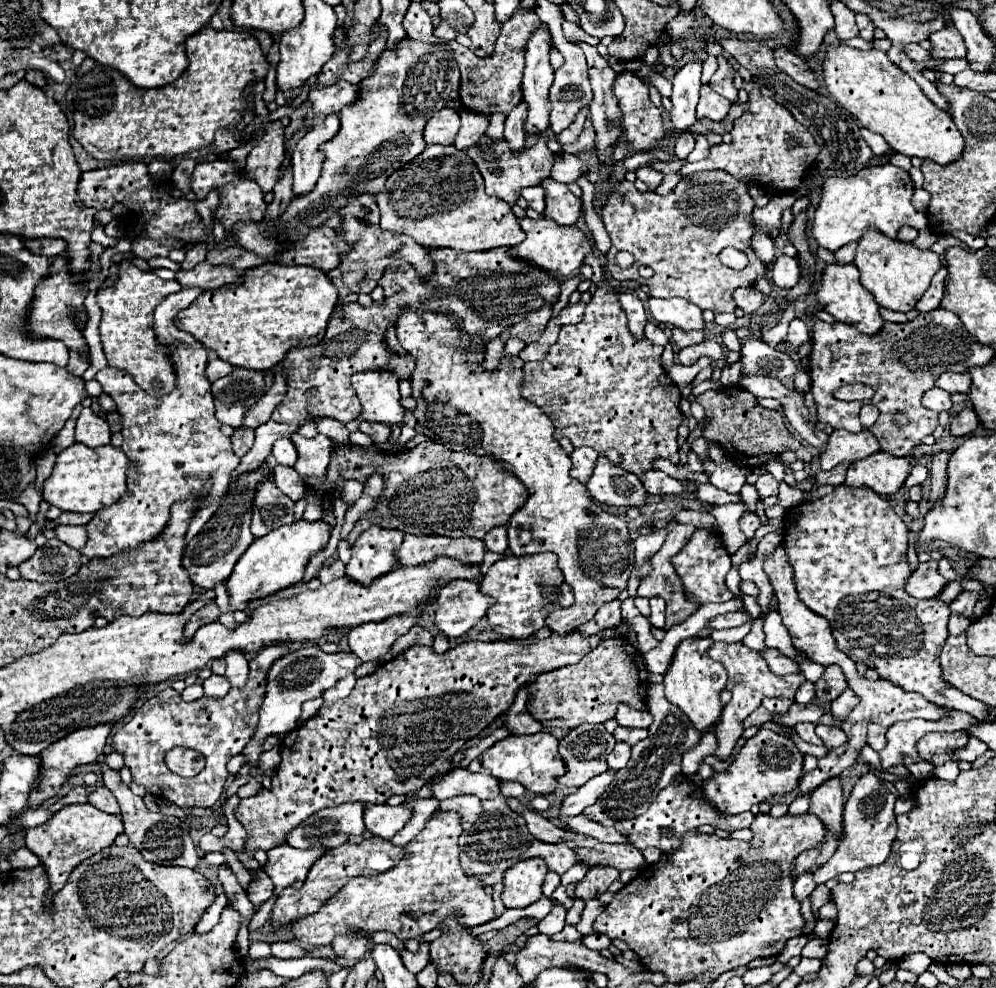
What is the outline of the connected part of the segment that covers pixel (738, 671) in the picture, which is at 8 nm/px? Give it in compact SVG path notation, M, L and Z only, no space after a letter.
M716 642L710 650L708 650L708 656L716 662L720 662L726 672L728 672L728 682L726 682L726 690L732 694L732 700L722 708L722 716L720 716L720 722L716 726L716 736L718 736L718 750L716 750L716 756L720 758L728 758L736 740L742 736L744 728L740 726L742 720L746 716L750 716L758 706L760 702L768 696L768 698L788 698L794 702L794 696L796 696L796 690L806 682L804 674L802 672L794 672L794 674L788 674L788 676L774 676L770 672L770 668L766 668L766 662L764 658L760 656L760 652L754 652L750 648L746 648L742 642L736 642L736 644L726 644L726 642Z

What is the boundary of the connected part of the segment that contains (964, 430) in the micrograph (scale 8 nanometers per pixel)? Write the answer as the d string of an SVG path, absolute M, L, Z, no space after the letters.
M964 408L962 412L958 412L958 416L954 416L952 424L950 424L950 432L952 436L968 436L976 430L976 426L980 424L974 408Z

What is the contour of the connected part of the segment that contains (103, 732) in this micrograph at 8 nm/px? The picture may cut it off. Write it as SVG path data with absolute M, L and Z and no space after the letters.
M102 726L102 728L84 728L78 732L72 732L70 736L54 742L48 750L42 752L42 772L46 772L46 776L42 776L42 784L38 784L38 788L34 788L34 796L30 796L30 808L38 808L42 802L46 802L48 798L56 796L58 788L66 782L66 778L70 776L70 770L80 766L80 764L88 764L94 762L106 744L106 738L110 734L112 726Z

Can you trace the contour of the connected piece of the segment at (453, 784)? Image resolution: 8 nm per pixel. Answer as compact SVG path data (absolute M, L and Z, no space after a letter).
M454 768L434 784L434 798L442 802L458 794L474 794L480 800L494 800L500 794L500 784L486 772L474 774L468 768Z

